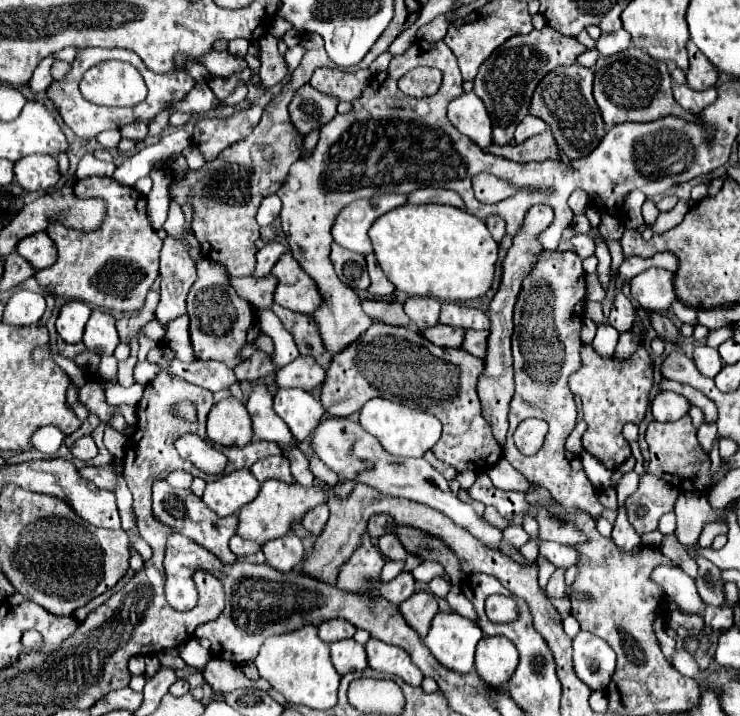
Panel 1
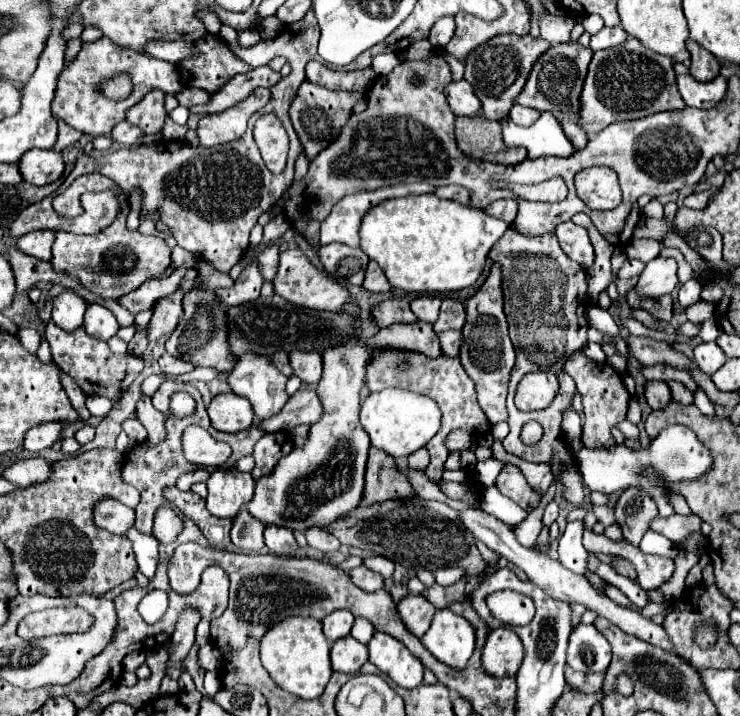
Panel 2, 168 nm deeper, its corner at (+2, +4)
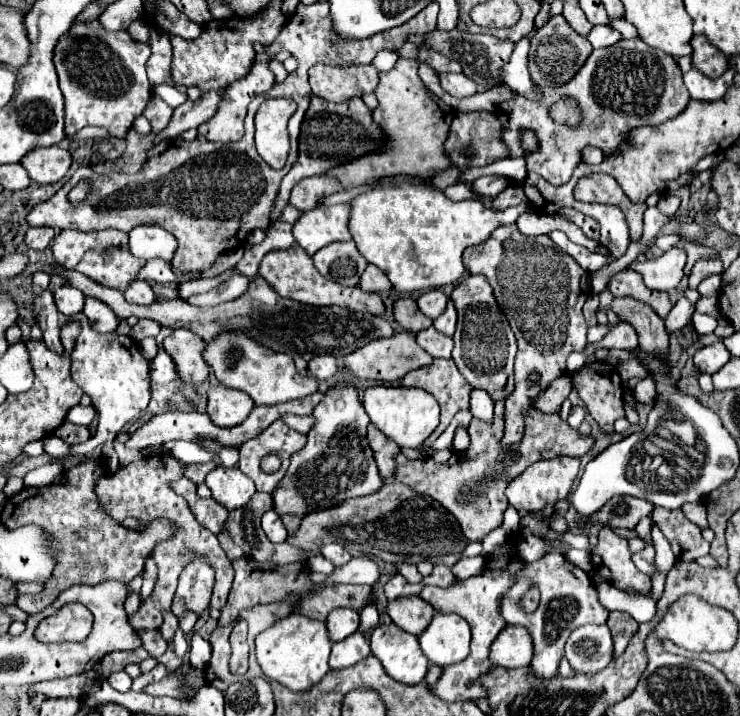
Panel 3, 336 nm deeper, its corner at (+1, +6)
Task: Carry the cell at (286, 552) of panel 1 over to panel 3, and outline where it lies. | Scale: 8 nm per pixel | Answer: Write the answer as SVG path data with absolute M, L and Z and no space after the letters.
M268 510L264 516L262 516L262 530L266 532L268 540L274 542L274 544L280 544L280 542L286 542L288 538L288 532L280 520L280 516L274 512L274 510Z

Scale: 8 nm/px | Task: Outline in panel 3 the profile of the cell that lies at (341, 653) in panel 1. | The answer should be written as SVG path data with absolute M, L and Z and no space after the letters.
M356 632L340 642L334 642L332 654L330 654L330 668L340 670L340 668L350 668L364 660L370 654L370 644L368 640Z

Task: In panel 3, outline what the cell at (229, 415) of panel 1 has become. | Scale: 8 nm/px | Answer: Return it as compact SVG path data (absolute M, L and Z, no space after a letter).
M216 384L208 390L208 416L216 426L238 426L252 412L254 402L240 390Z

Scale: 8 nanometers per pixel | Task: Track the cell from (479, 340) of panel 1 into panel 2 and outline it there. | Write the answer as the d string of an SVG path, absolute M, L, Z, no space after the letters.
M441 332L439 334L439 344L443 356L457 356L459 354L459 344L461 344L461 332Z

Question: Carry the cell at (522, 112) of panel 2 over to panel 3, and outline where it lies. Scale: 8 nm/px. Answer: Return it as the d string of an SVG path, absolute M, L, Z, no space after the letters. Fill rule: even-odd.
M638 36L620 40L616 46L594 50L586 64L578 70L576 78L560 88L542 92L544 100L540 104L516 94L514 100L500 104L496 114L502 120L502 138L510 148L510 156L524 156L528 170L540 174L552 184L564 184L570 180L574 168L582 160L580 150L584 146L596 146L602 152L614 150L624 140L628 130L646 124L662 124L668 118L678 116L690 102L688 90L682 82L682 72L674 56L650 48ZM562 98L574 98L578 102L582 114L580 124L558 124L550 118L550 106ZM522 128L536 134L538 150L526 152L522 148Z

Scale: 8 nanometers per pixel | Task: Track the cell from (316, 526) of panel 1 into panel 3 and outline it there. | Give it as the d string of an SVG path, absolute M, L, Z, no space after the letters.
M328 544L328 546L322 546L322 556L332 560L336 566L342 566L350 560L350 554L340 546L340 544Z

